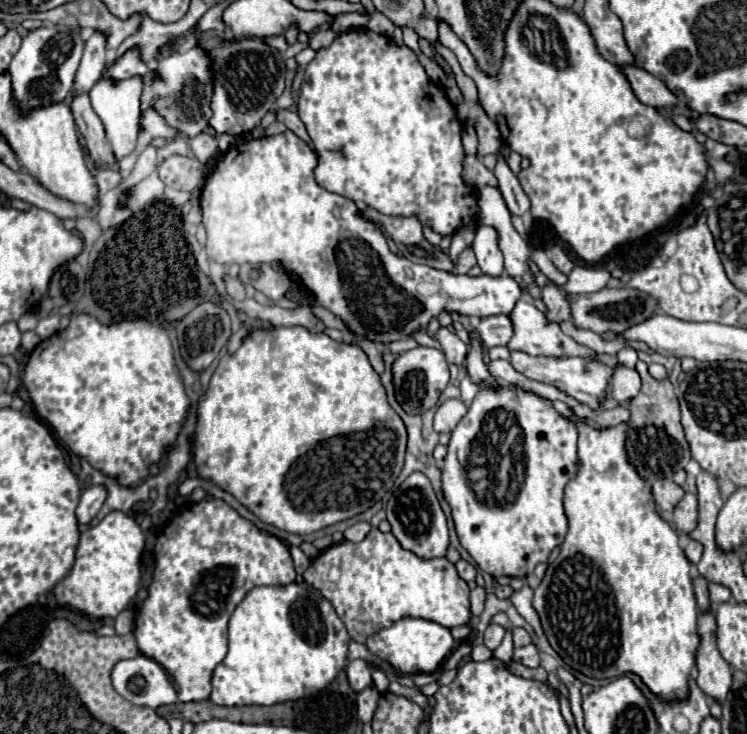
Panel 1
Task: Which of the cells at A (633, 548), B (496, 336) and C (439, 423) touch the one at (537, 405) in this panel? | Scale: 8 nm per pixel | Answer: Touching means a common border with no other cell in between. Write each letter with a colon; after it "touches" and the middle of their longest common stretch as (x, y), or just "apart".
A: touches (570, 480)
B: apart
C: touches (459, 420)

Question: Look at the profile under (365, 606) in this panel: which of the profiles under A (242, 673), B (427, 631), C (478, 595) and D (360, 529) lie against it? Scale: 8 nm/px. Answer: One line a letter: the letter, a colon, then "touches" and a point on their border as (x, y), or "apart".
A: touches (333, 605)
B: touches (411, 617)
C: touches (470, 603)
D: touches (360, 540)

